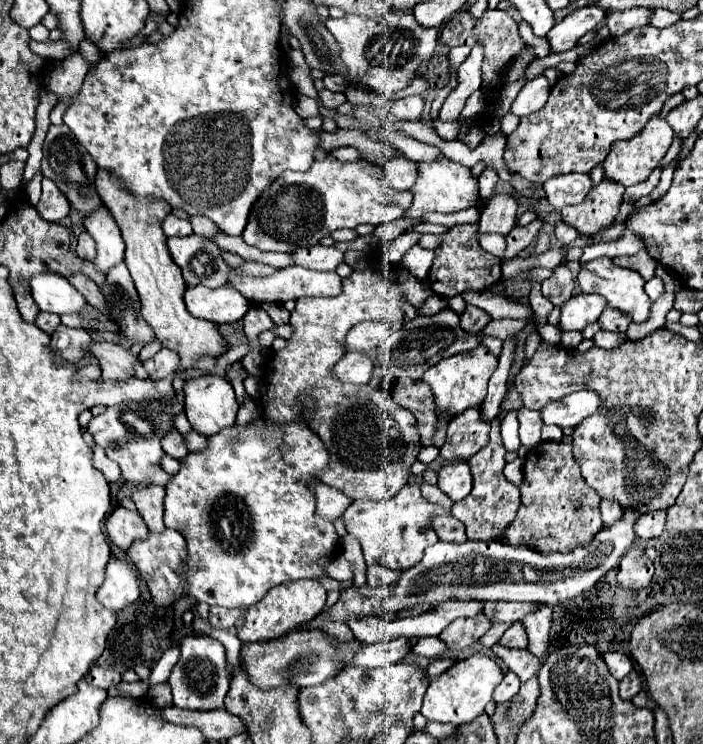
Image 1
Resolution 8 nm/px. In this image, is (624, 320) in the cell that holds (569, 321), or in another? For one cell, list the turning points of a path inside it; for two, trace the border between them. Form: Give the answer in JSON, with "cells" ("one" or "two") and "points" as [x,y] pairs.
{"cells":"two","points":[[597,322],[598,318],[602,315],[602,312],[606,310],[606,307]]}

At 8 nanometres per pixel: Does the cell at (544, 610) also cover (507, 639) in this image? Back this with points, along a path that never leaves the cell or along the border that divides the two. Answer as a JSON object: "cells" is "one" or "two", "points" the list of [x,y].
{"cells":"two","points":[[522,621],[527,630],[528,648]]}

